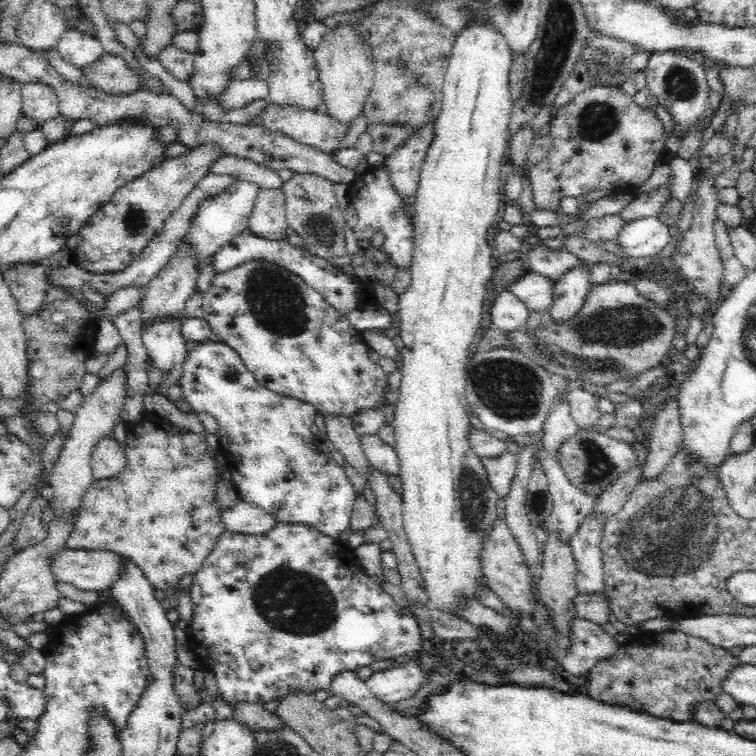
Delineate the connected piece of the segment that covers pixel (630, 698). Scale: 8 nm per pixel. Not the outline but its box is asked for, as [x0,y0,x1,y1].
[575,631,742,722]

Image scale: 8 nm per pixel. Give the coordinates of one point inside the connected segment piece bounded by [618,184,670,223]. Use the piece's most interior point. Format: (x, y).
(650, 203)

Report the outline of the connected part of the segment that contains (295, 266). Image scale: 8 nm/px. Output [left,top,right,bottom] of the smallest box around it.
[211,229,367,316]

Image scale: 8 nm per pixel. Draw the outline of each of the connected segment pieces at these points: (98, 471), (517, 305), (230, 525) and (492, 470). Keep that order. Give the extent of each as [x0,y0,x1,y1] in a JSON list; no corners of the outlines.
[[91,435,126,480],[490,290,530,333],[223,501,278,534],[482,453,518,499]]

